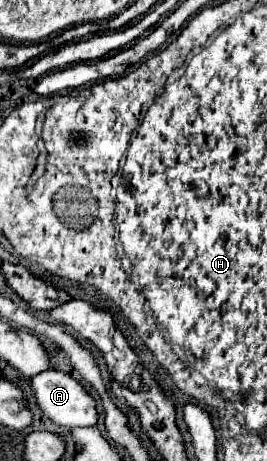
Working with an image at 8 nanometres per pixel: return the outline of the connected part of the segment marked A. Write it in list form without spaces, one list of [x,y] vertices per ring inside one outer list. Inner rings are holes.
[[[45,370],[43,374],[31,376],[31,388],[37,400],[37,406],[41,412],[53,420],[59,426],[67,428],[77,428],[77,426],[95,426],[97,422],[97,410],[95,410],[95,400],[85,392],[85,388],[71,378],[69,374],[63,374],[59,370]]]

